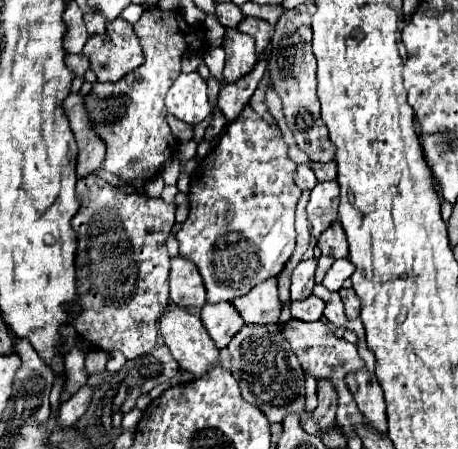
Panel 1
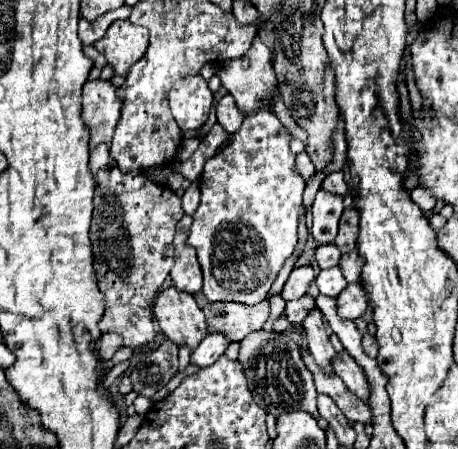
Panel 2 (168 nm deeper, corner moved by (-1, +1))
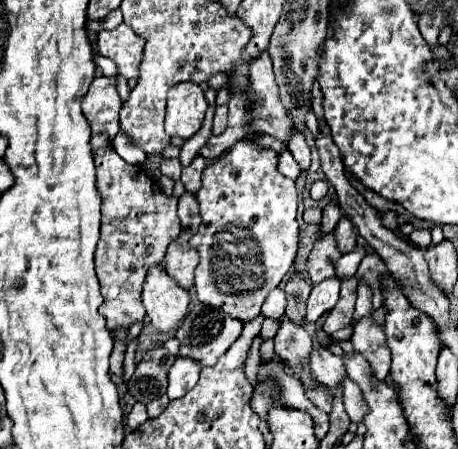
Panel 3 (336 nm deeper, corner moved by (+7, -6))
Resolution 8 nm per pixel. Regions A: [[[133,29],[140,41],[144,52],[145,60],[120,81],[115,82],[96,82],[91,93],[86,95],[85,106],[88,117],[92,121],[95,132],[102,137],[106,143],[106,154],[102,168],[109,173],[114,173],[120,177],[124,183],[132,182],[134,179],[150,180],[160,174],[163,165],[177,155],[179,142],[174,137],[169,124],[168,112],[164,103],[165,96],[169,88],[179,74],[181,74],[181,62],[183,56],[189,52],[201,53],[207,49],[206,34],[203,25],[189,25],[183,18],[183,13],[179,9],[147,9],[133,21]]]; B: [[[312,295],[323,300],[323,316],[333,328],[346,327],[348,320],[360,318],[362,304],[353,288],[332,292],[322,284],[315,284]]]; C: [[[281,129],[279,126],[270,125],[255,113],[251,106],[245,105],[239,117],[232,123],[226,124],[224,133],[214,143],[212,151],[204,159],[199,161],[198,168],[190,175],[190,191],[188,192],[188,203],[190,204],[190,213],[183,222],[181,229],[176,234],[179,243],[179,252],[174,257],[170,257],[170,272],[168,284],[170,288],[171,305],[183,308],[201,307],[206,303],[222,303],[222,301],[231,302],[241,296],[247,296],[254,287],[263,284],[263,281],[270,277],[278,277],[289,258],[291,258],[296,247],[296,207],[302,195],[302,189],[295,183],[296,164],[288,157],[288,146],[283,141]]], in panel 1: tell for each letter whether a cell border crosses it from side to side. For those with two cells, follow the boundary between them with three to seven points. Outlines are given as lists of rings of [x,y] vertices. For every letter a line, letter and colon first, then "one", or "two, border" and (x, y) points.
A: one
B: two, border (338, 292), (343, 306), (347, 320)
C: two, border (180, 254), (188, 258), (196, 266), (204, 284), (207, 302)

